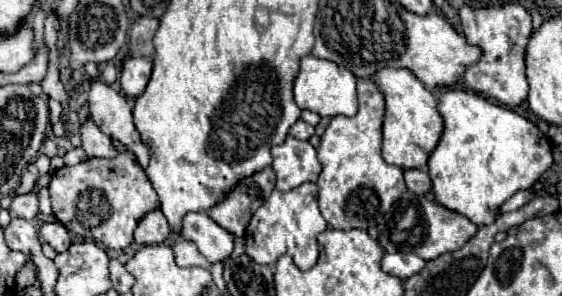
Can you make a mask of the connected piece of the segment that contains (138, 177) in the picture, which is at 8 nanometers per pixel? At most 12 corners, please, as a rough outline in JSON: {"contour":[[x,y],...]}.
{"contour":[[134,152],[54,172],[52,212],[122,250],[160,206]]}

